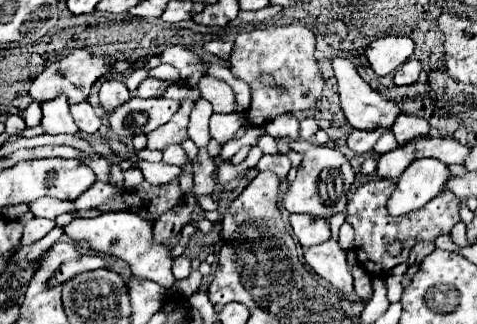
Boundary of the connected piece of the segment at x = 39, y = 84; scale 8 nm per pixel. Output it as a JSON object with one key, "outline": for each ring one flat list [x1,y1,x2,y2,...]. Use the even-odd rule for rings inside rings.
{"outline":[[76,49,70,55,66,55,64,59,52,63,50,67,46,67,36,79,32,79,28,95,34,101,38,101,38,103,50,101,50,99,54,99,58,95,66,95,70,103,82,103,90,95,92,83,96,79,100,79,100,77,108,77,110,63,112,63,110,59,104,59,104,57,98,57,98,55,90,55,86,49]]}

